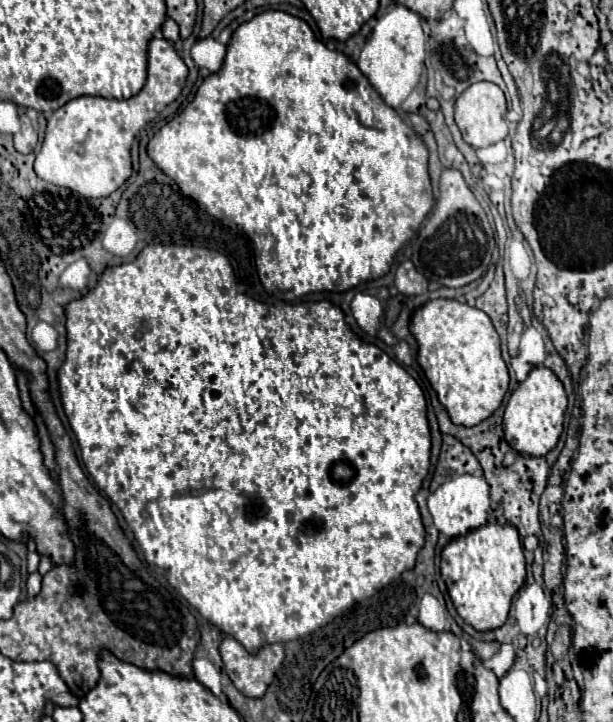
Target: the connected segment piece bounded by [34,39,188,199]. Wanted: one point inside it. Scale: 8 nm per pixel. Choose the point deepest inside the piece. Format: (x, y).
(86, 149)

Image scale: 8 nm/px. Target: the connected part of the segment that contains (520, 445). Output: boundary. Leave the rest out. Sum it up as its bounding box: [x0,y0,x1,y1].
[504,367,566,457]

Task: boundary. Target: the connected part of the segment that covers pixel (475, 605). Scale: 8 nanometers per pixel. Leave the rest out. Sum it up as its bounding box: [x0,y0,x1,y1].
[440,523,526,631]

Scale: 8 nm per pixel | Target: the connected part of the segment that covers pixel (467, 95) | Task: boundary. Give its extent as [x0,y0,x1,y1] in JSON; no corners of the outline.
[456,81,508,149]

